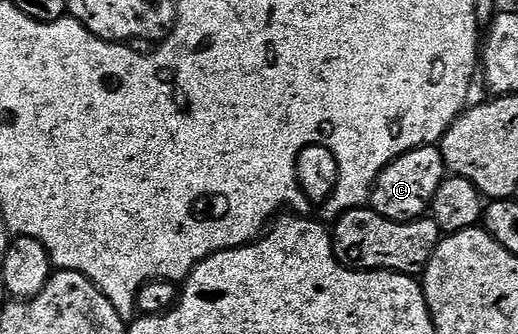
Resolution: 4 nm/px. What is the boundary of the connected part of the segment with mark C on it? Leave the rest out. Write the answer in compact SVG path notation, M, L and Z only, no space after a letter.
M426 146L405 152L390 162L377 175L367 204L374 212L383 214L383 218L392 220L419 220L432 209L435 190L444 182L447 175L445 160L440 147Z

